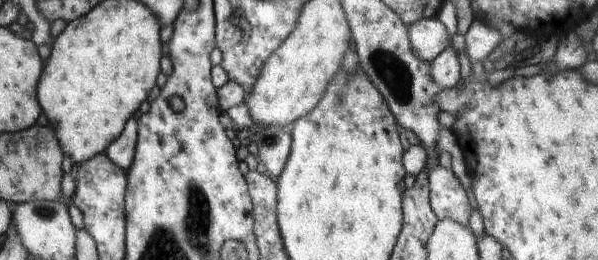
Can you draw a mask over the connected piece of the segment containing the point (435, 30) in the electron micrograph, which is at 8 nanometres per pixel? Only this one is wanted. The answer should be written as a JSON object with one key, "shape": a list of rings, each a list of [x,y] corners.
{"shape":[[[437,18],[420,19],[407,27],[414,52],[424,60],[432,61],[449,47],[449,35]]]}

